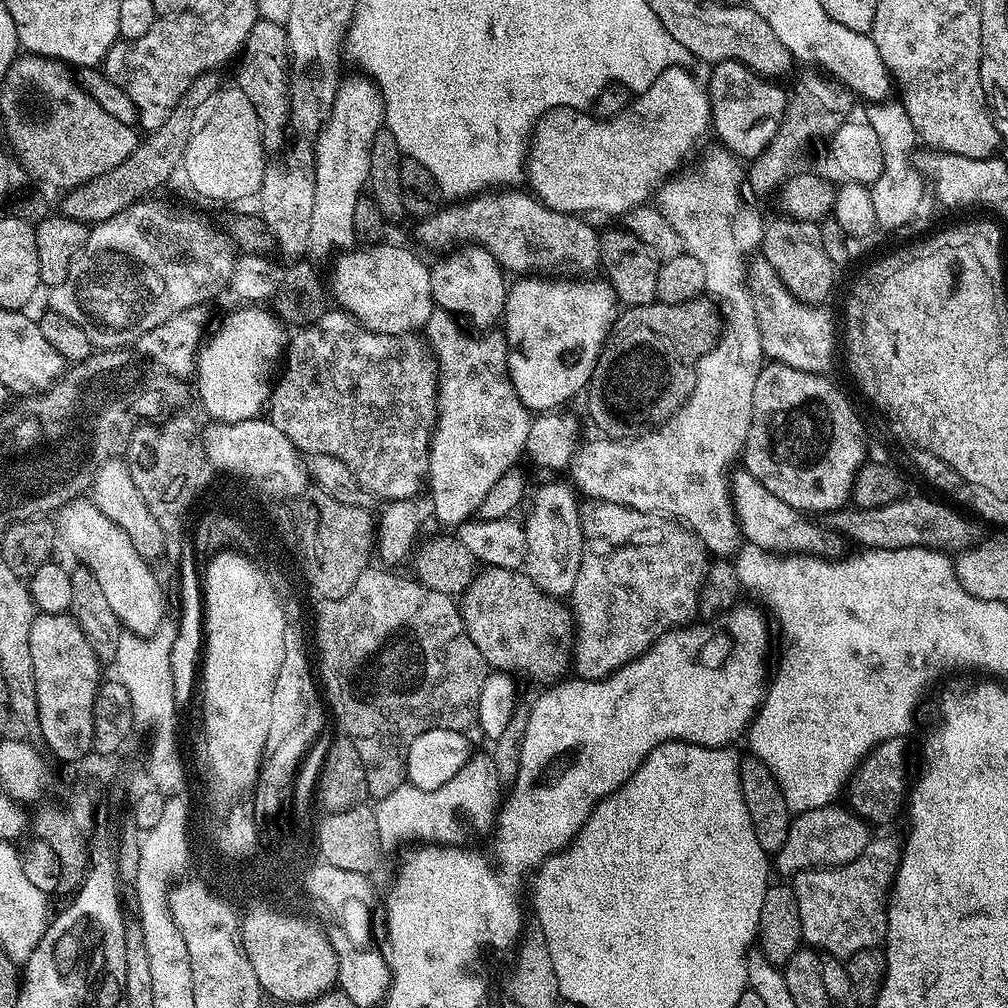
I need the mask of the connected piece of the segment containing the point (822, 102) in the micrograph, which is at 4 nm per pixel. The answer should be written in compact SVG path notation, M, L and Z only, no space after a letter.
M808 68L798 82L789 89L786 110L782 122L762 154L753 157L748 170L748 184L754 195L762 198L776 191L799 173L806 170L805 156L812 142L831 139L844 123L849 121L855 95L844 85L829 80L815 69Z

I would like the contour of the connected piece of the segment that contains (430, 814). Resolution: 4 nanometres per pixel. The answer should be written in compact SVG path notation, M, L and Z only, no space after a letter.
M473 753L458 772L436 791L424 791L407 782L390 794L379 797L373 805L383 851L404 843L407 838L418 842L461 845L472 831L493 823L498 810L502 781L489 753Z

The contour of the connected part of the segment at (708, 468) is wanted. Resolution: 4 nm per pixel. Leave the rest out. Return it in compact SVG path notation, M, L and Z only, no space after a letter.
M720 168L709 170L708 180L712 184L703 184L700 180L675 180L659 189L658 207L666 222L678 230L684 252L702 262L702 270L706 274L704 291L722 305L722 327L715 345L696 363L696 381L688 401L665 424L646 436L630 441L595 438L589 444L583 443L570 465L570 480L583 495L585 492L589 496L589 501L617 504L671 518L695 536L711 555L713 552L716 558L732 558L742 547L742 533L740 522L736 519L730 473L733 471L732 463L735 460L737 463L744 450L752 417L754 382L758 382L758 374L766 363L762 334L752 305L748 255L763 245L766 224L763 219L760 221L755 206L744 201L735 178L727 176Z

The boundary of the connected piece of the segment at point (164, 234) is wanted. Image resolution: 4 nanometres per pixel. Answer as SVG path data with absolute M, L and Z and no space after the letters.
M160 198L140 200L126 210L114 214L114 218L106 218L101 224L91 225L88 237L86 238L86 246L74 258L66 282L62 282L57 288L51 289L51 311L70 318L70 322L78 322L78 326L82 326L82 330L86 330L86 338L90 338L90 342L97 349L120 350L125 346L135 345L136 339L142 334L146 334L146 330L154 330L154 326L166 322L171 316L176 315L177 312L199 309L199 304L204 304L207 300L214 299L223 288L225 291L231 285L232 271L238 259L238 248L234 243L233 237L231 235L228 237L218 225L211 224L206 217L199 216L198 213L191 212L188 208L179 208L176 204L167 204L164 200L156 199Z

